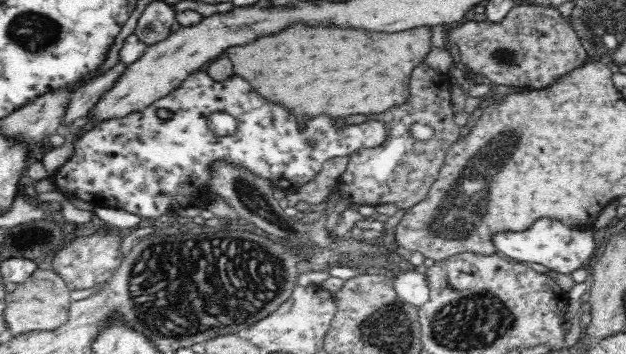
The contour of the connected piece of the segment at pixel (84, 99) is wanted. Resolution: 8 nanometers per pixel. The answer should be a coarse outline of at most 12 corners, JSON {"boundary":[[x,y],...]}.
{"boundary":[[128,64],[109,72],[75,90],[61,124],[83,117],[113,87]]}

